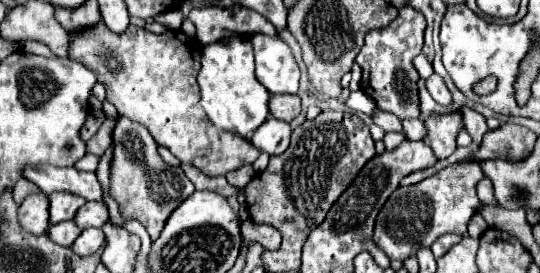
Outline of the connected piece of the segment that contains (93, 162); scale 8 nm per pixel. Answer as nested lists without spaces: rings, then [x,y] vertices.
[[[86,154],[86,156],[84,156],[82,160],[78,160],[74,166],[76,166],[76,170],[90,170],[90,172],[96,172],[98,162],[100,162],[100,156],[96,156],[96,154]]]

